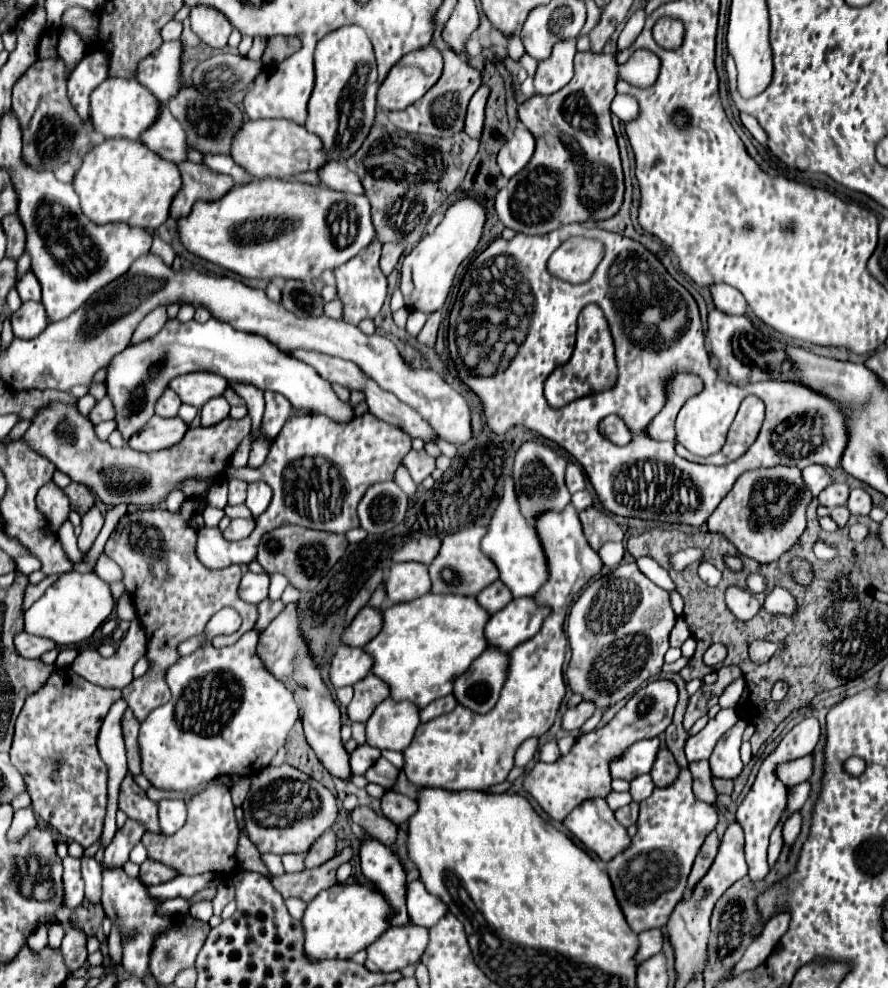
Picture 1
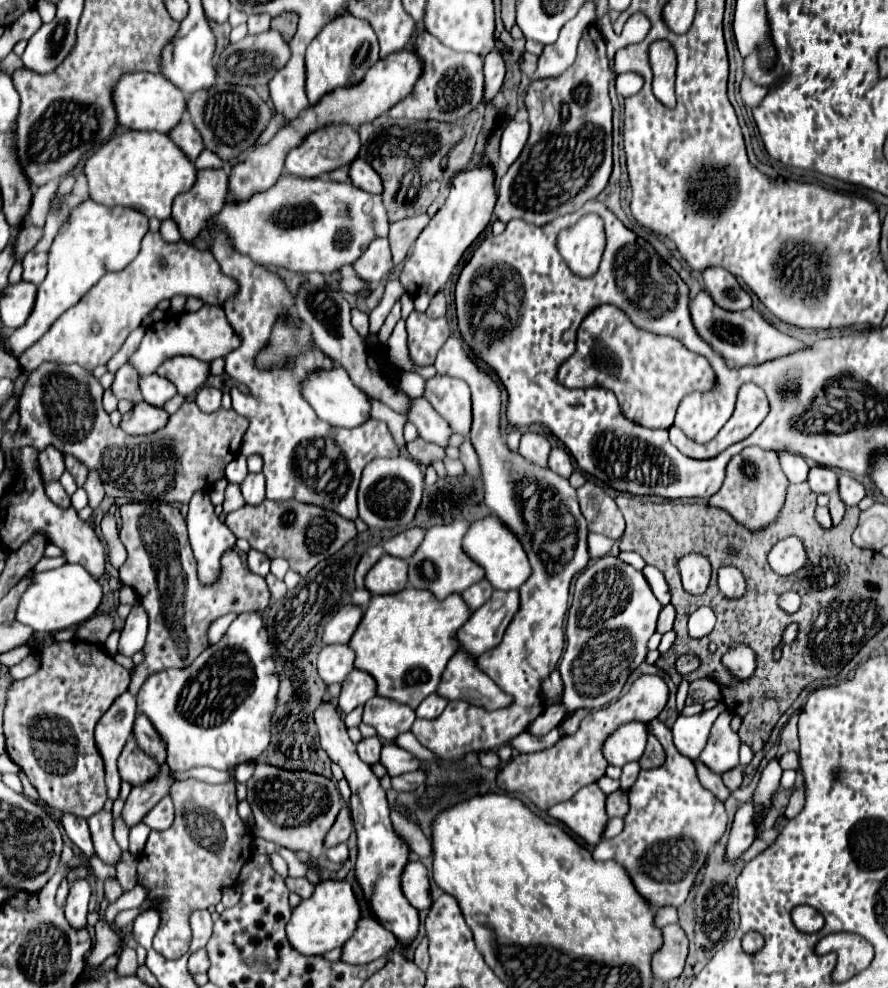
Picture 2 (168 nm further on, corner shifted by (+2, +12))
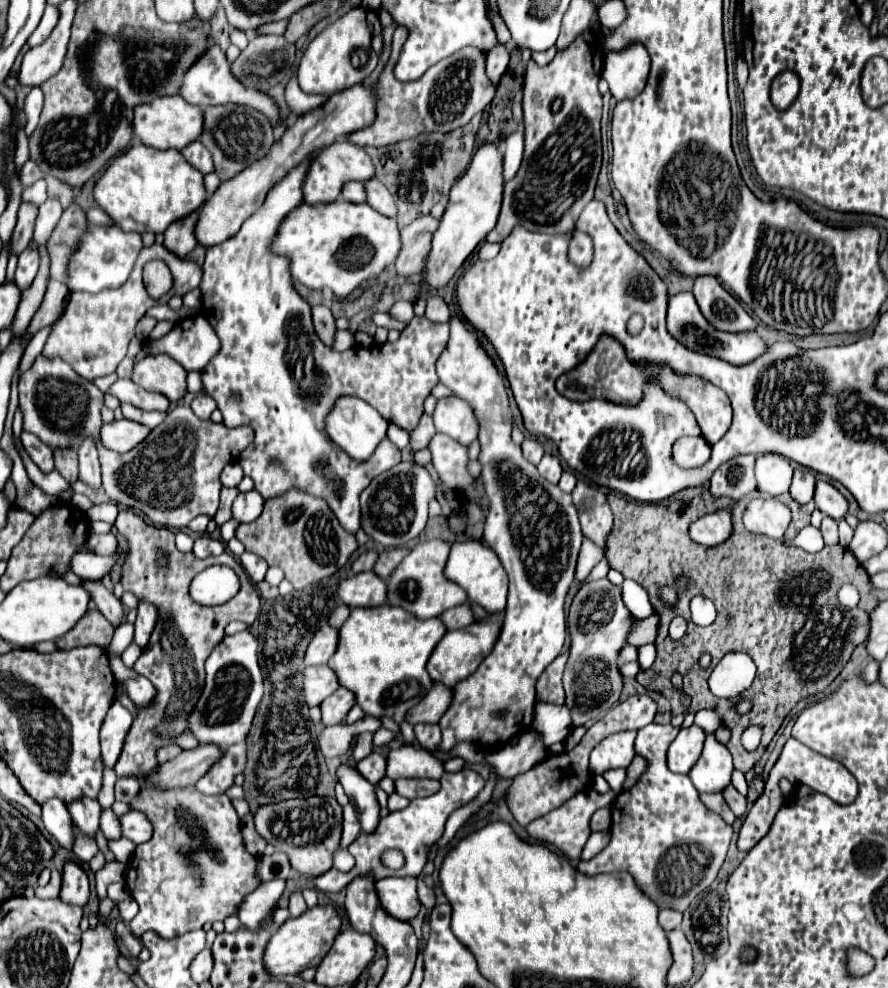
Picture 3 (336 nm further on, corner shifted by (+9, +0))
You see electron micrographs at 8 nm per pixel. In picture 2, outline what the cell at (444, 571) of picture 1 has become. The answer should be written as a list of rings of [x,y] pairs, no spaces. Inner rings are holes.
[[[459,520],[447,526],[433,526],[427,530],[427,536],[421,544],[421,548],[417,548],[417,552],[411,556],[409,560],[409,588],[427,588],[431,590],[437,598],[445,598],[453,592],[463,592],[465,588],[469,588],[471,584],[479,582],[485,578],[485,570],[483,566],[479,566],[475,560],[471,560],[469,556],[465,556],[463,550],[463,536],[469,530],[469,522],[467,520]]]

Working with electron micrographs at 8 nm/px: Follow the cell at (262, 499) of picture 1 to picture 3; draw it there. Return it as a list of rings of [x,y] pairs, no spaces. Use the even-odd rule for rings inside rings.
[[[256,490],[242,492],[236,496],[236,500],[232,504],[232,516],[238,522],[252,522],[260,516],[262,506],[264,506],[264,498]]]

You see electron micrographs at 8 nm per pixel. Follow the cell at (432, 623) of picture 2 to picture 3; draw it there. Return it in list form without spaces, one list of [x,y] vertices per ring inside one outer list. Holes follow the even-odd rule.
[[[382,604],[374,608],[354,608],[338,630],[338,648],[328,660],[328,666],[336,672],[340,686],[354,692],[356,704],[368,716],[394,718],[404,740],[414,744],[414,730],[410,724],[402,724],[402,720],[416,700],[422,700],[432,688],[426,662],[444,634],[446,628],[442,628],[442,620],[414,620],[410,612],[398,606]]]

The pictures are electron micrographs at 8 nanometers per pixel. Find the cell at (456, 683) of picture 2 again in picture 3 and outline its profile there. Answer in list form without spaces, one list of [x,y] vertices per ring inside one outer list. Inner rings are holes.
[[[434,684],[432,690],[406,712],[406,722],[416,726],[416,724],[438,724],[442,718],[442,712],[446,712],[450,704],[450,688],[444,684]]]

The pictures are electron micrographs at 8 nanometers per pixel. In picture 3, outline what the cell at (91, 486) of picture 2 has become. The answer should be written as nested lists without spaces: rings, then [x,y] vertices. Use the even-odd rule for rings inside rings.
[[[92,436],[82,440],[78,456],[80,456],[80,480],[90,484],[92,488],[100,488],[100,462],[96,442]]]

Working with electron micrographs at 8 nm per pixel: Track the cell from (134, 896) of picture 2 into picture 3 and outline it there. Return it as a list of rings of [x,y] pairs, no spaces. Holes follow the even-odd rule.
[[[128,896],[126,900],[122,900],[122,902],[118,904],[118,910],[120,910],[120,918],[128,924],[128,922],[136,916],[136,900],[132,900],[132,898]]]

